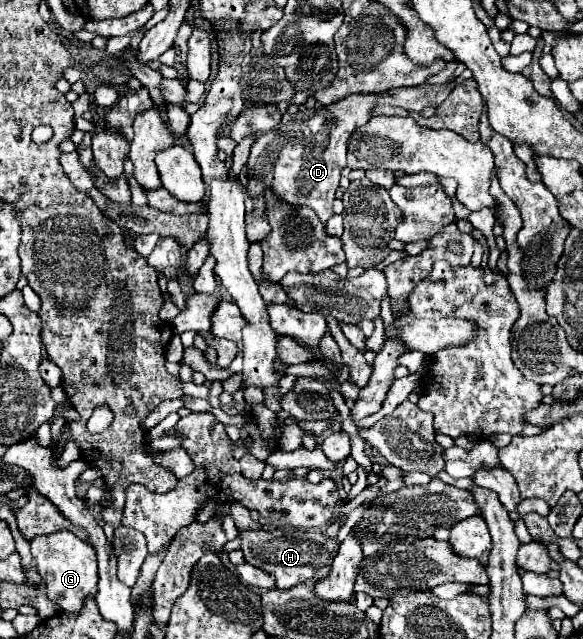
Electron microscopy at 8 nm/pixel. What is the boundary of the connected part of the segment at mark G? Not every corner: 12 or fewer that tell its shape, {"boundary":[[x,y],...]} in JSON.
{"boundary":[[71,531],[30,551],[47,596],[79,613],[97,595],[97,553]]}

